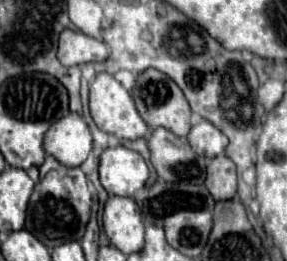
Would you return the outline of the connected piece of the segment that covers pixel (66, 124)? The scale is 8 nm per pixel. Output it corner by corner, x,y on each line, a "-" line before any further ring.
81,115
61,117
45,133
45,151
67,167
79,167
93,147
91,131

